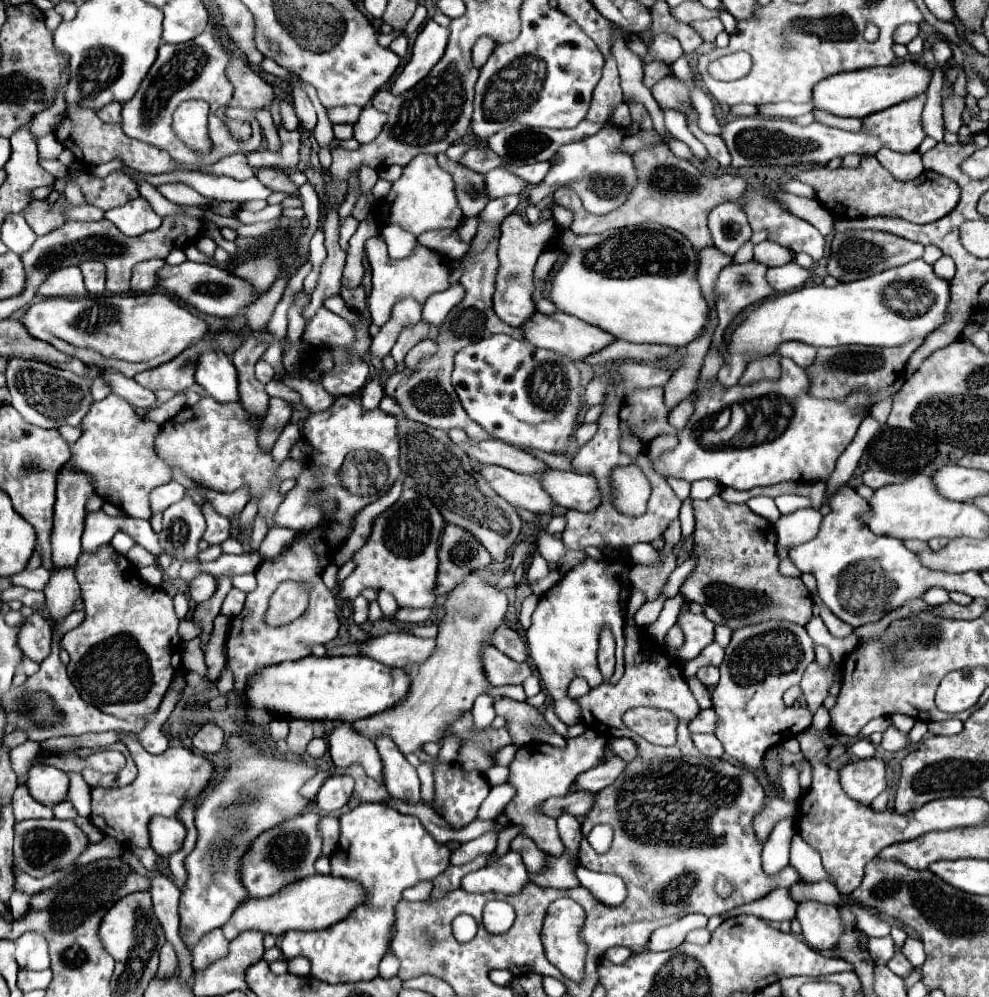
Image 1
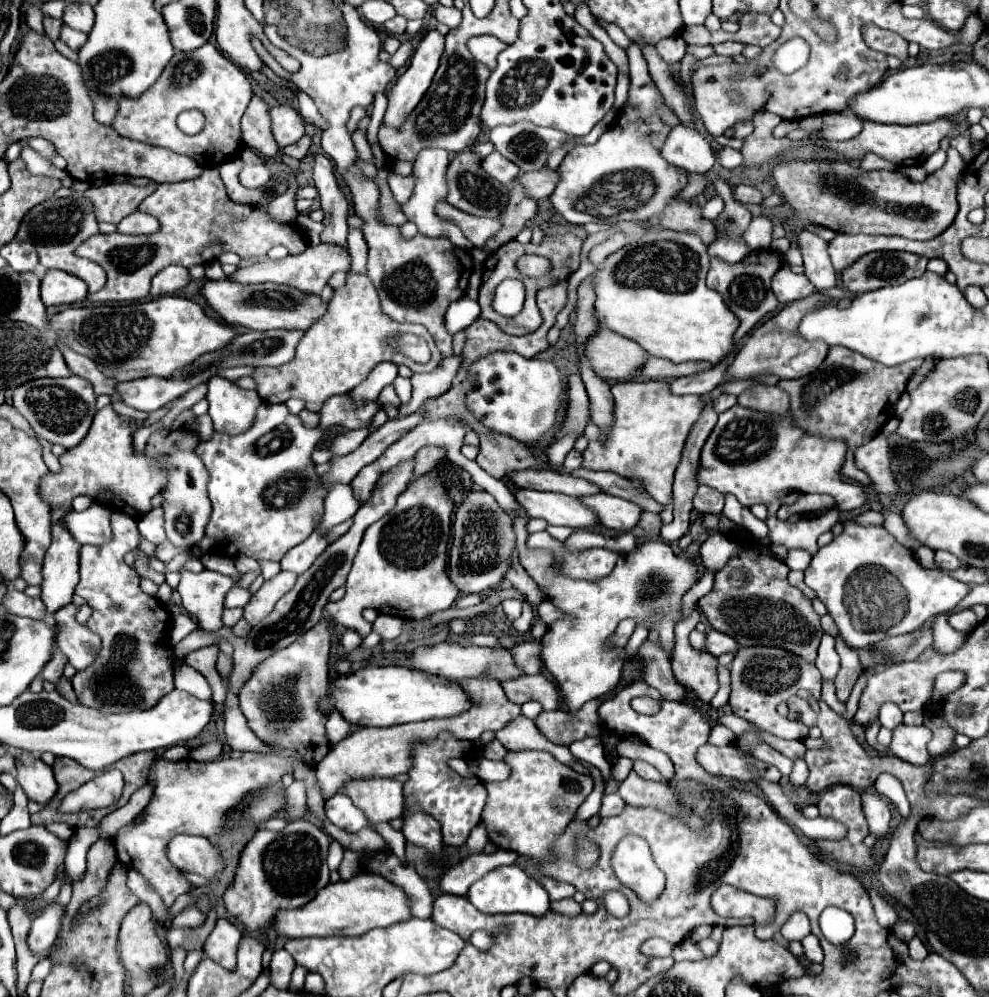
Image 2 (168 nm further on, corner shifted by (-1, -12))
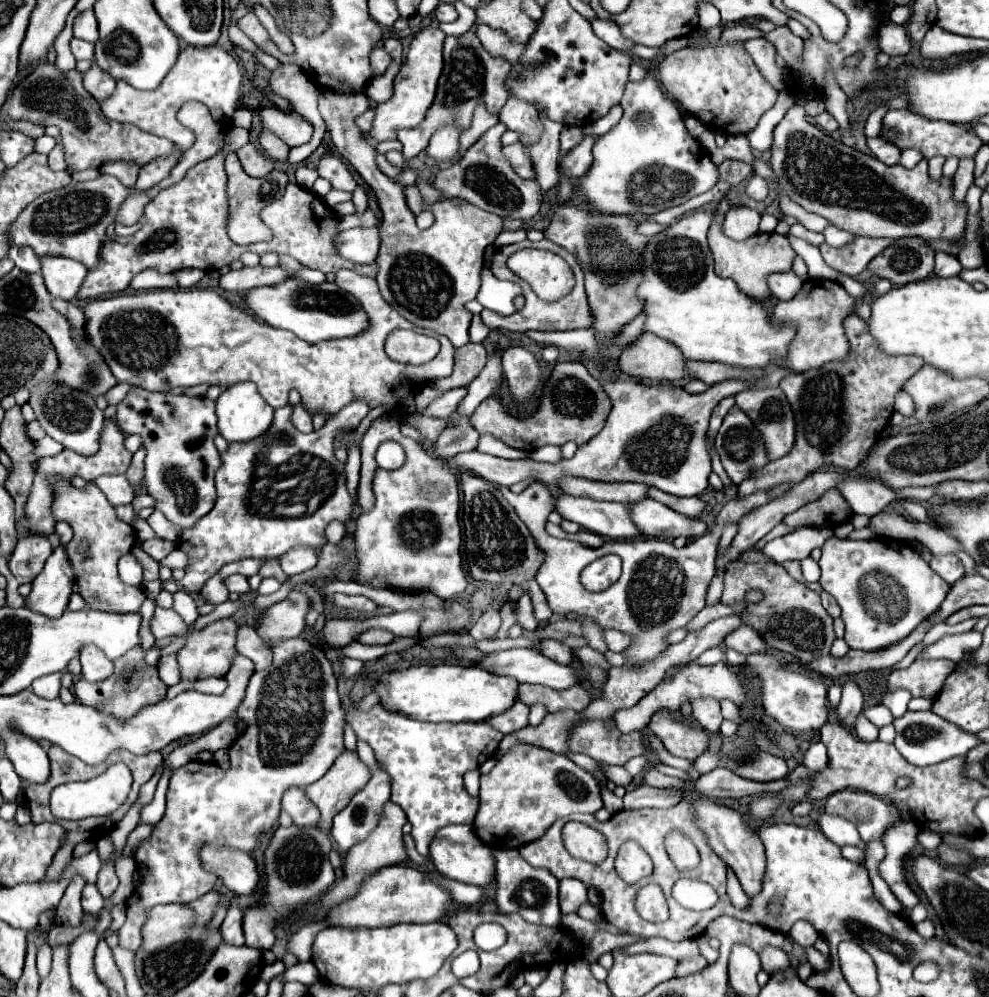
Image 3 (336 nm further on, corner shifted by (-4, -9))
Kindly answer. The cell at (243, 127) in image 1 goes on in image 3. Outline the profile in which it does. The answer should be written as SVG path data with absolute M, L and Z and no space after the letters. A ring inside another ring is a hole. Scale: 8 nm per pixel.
M253 124L249 130L255 130L259 134L259 144L261 144L261 152L273 160L287 160L287 152L289 152L289 146L273 136L273 132L265 132L265 128L261 128L261 124Z

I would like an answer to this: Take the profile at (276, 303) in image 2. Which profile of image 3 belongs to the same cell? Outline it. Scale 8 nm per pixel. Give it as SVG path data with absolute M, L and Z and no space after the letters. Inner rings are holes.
M287 278L275 286L257 286L243 294L247 308L265 324L281 330L289 330L305 342L321 342L331 338L355 336L367 328L367 316L359 308L359 302L337 284L325 282L321 286Z

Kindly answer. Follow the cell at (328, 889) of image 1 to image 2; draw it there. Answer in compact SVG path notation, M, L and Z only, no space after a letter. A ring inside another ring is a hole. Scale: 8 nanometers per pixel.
M360 873L348 881L326 885L316 899L294 911L280 911L274 917L274 931L286 937L358 937L376 927L388 927L412 919L410 899L402 887L376 873Z

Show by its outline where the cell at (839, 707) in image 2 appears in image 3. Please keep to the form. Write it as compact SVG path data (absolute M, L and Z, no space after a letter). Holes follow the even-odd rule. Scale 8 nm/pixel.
M863 714L857 716L857 722L855 722L855 734L857 734L861 740L873 742L873 740L877 740L877 732L879 732L879 728L875 728Z

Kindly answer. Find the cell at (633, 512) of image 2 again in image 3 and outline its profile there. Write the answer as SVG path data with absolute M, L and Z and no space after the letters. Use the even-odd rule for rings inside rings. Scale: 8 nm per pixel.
M645 498L641 504L629 506L629 516L643 536L687 536L695 538L709 530L707 522L701 518L681 516L667 506Z

